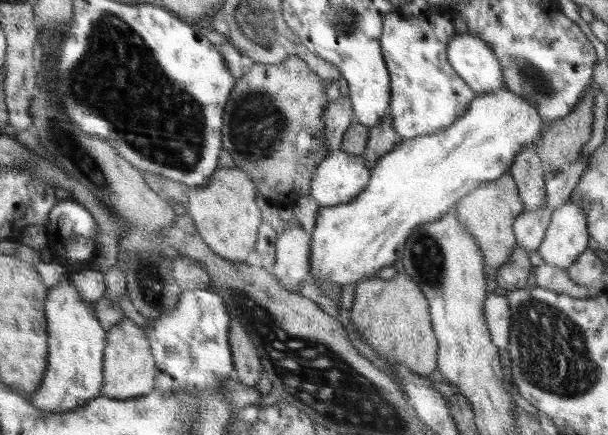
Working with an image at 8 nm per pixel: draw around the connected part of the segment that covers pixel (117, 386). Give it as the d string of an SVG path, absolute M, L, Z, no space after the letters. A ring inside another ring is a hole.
M125 317L107 332L106 340L103 354L104 382L100 387L100 396L130 400L150 394L154 390L157 367L144 330Z

